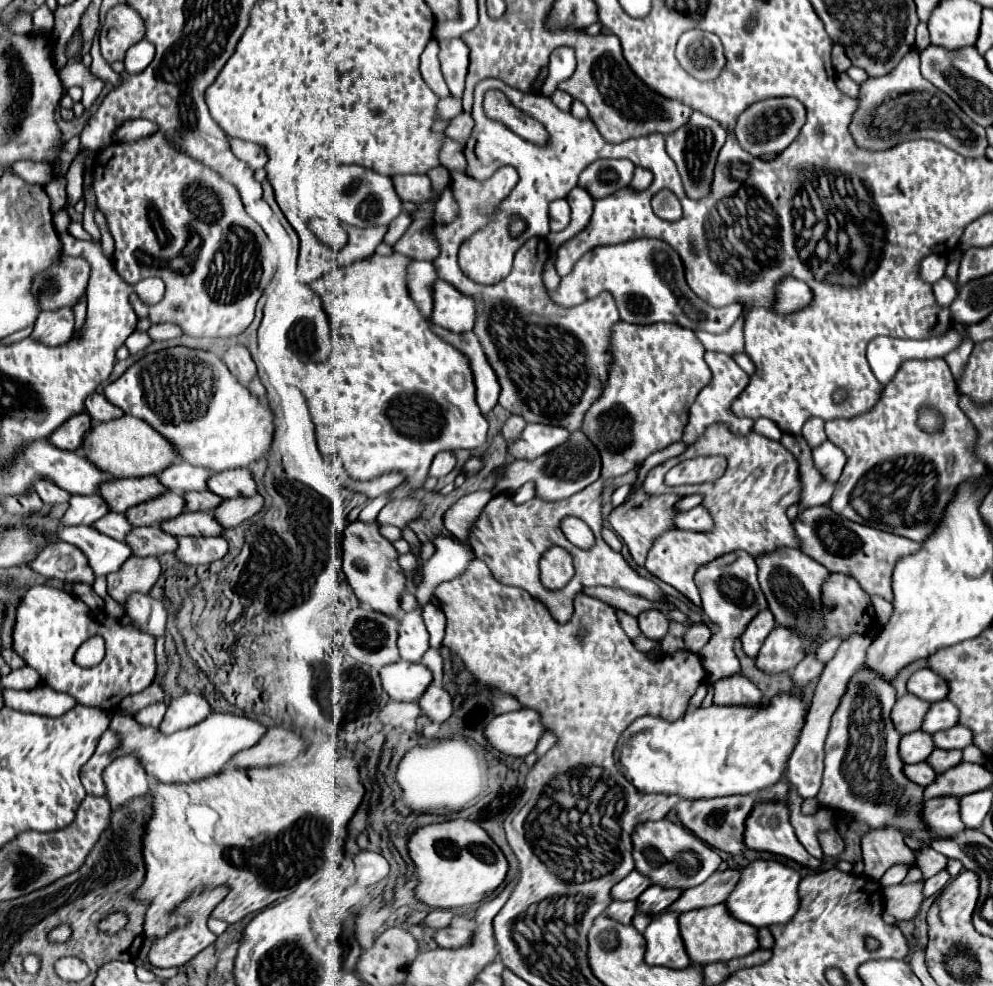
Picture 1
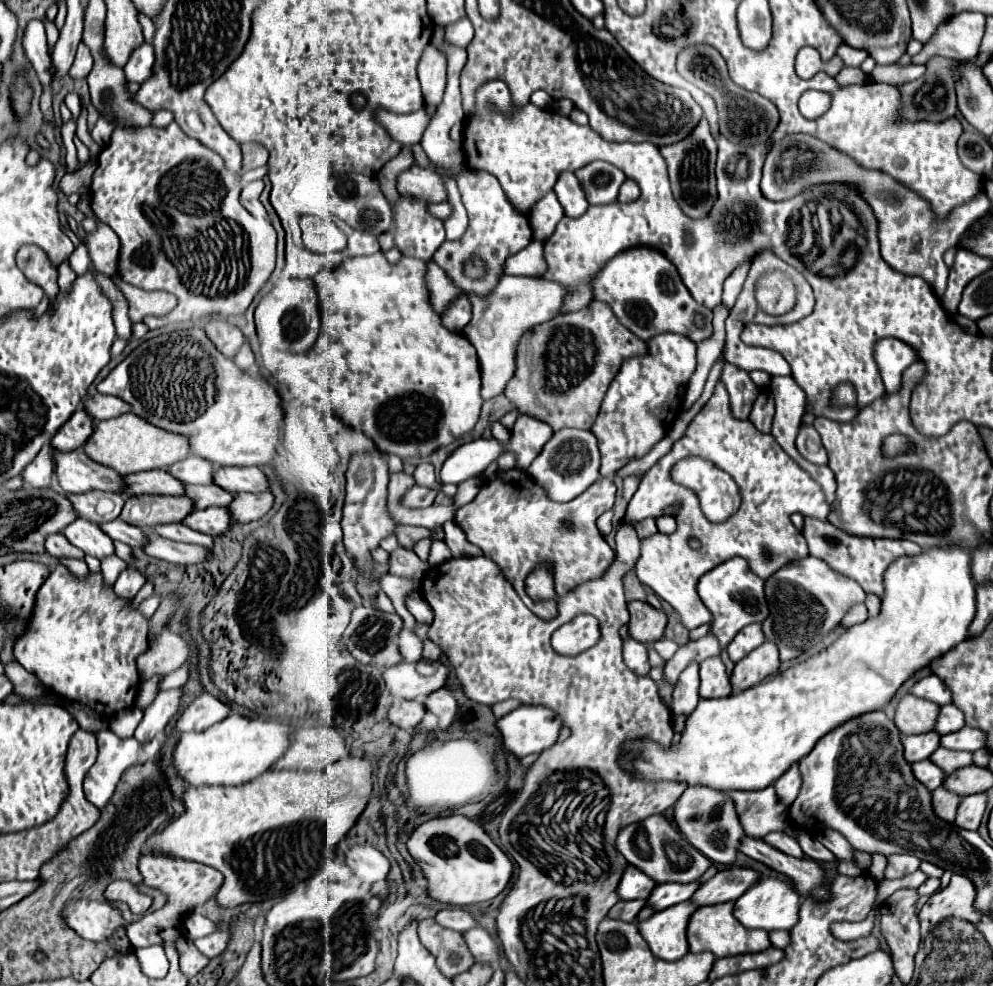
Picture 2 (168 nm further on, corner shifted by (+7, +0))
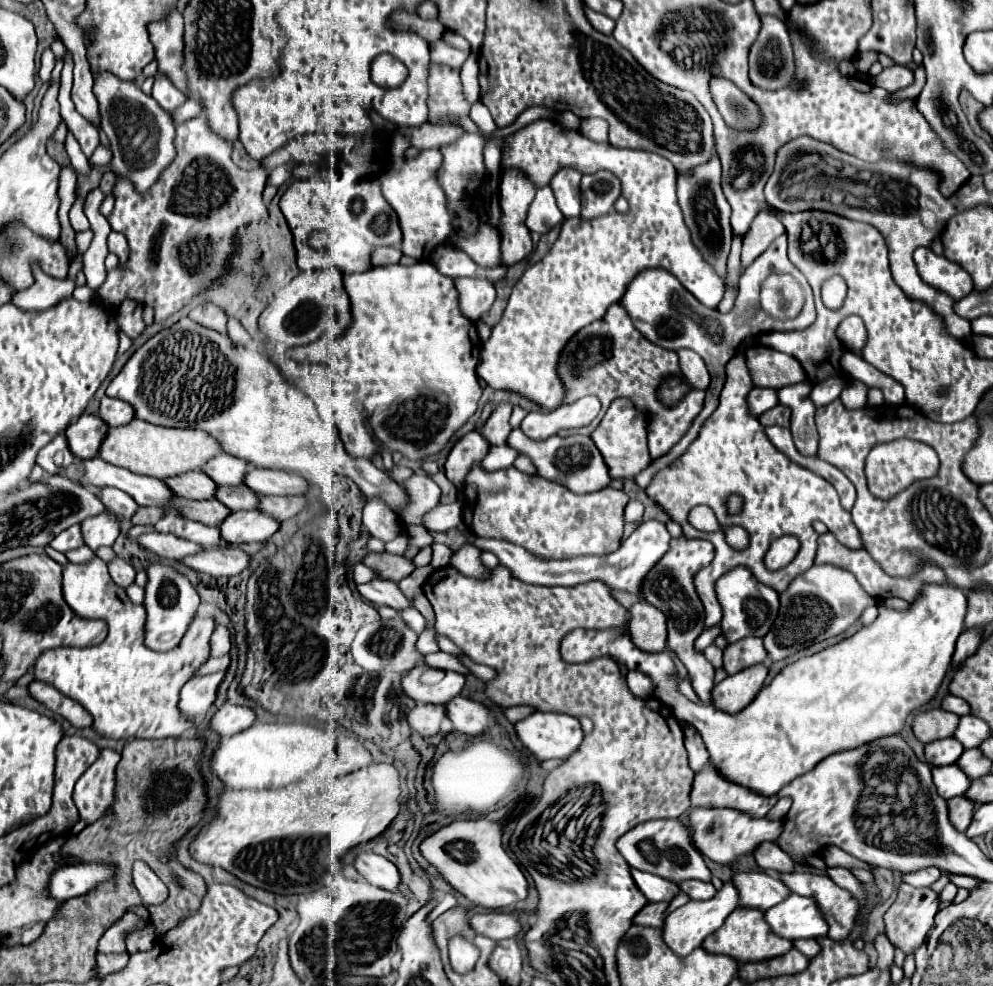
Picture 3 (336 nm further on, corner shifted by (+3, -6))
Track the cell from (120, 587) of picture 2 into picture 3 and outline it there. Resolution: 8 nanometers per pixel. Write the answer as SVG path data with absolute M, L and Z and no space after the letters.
M118 557L114 561L110 561L108 571L110 571L114 583L118 583L118 587L122 587L122 589L128 589L136 579L136 569Z

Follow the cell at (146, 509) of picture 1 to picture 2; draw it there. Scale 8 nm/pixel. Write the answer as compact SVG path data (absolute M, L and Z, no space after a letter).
M132 495L124 503L120 519L138 527L152 527L162 523L184 521L192 511L194 511L194 503L190 497Z

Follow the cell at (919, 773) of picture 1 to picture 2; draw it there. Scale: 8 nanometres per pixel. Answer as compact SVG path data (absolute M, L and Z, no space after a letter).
M930 759L914 763L912 769L914 769L914 775L918 777L918 781L922 781L930 791L938 789L946 779L946 773L938 765L934 765Z

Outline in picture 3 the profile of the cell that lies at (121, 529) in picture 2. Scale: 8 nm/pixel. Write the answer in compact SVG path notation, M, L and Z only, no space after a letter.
M142 533L136 543L154 553L156 557L160 559L182 559L186 555L192 555L192 553L198 553L202 551L204 547L202 545L196 545L196 543L190 543L190 541L184 541L184 539L178 539L174 535L162 535L162 533Z

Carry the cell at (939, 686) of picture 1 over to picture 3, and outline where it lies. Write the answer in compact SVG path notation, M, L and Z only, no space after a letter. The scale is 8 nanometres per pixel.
M946 695L946 697L942 699L942 709L950 711L950 713L956 713L956 715L966 715L966 713L970 711L968 703L966 703L964 699L956 697L956 695Z

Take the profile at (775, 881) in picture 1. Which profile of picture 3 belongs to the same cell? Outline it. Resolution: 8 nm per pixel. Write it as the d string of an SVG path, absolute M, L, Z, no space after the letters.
M796 893L788 895L778 907L764 911L764 919L770 929L784 939L808 939L828 933L826 921L822 919L814 899L800 897Z

